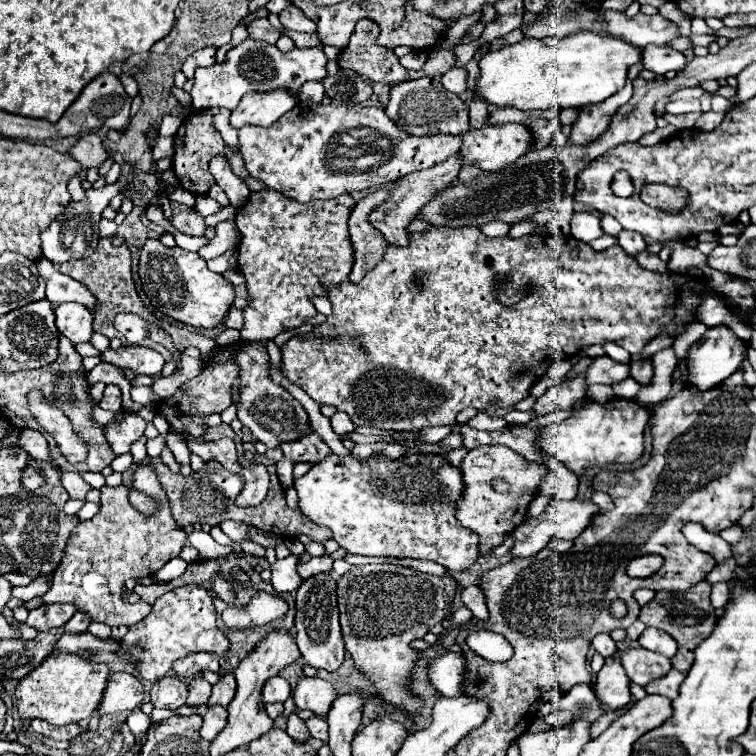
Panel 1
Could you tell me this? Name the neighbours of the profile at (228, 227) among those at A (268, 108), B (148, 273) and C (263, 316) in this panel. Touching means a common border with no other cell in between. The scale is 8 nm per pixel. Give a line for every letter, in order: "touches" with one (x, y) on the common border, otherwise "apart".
A: apart
B: touches (201, 258)
C: touches (239, 232)

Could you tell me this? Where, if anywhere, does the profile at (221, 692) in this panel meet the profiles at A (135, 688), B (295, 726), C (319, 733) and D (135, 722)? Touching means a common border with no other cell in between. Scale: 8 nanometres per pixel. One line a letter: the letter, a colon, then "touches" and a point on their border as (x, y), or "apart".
A: apart
B: apart
C: apart
D: apart

